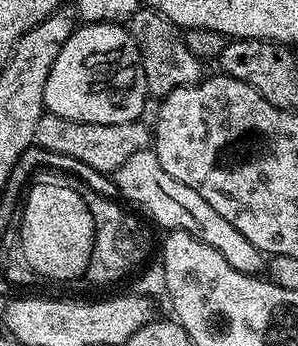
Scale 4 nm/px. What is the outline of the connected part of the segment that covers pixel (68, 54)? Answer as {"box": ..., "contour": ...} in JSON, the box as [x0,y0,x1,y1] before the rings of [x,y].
{"box":[44,23,146,125],"contour":[[[116,23],[75,26],[72,37],[68,37],[64,49],[60,49],[60,57],[56,57],[56,65],[52,65],[52,73],[48,73],[48,85],[44,85],[44,105],[49,114],[96,125],[120,125],[133,119],[141,120],[146,98],[146,78],[138,46],[129,30]]]}

